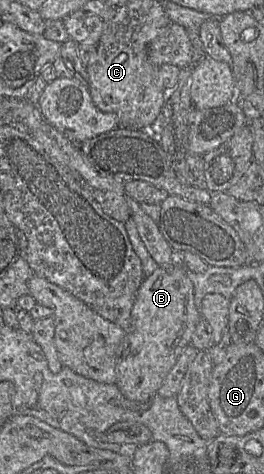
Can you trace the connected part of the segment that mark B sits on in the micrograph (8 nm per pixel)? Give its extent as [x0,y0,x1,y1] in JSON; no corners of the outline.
[116,265,200,402]

